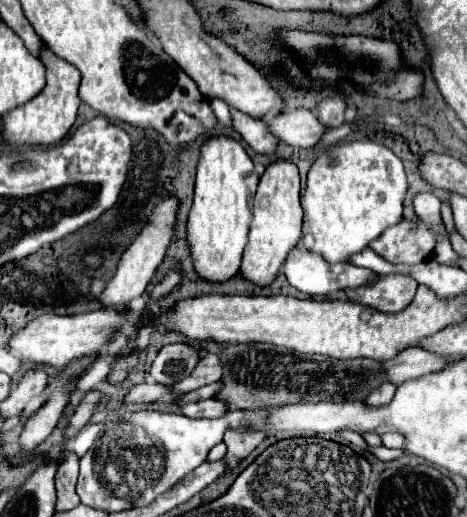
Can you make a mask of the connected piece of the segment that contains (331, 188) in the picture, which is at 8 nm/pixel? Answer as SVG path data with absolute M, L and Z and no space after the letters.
M373 140L331 146L313 162L302 197L304 220L315 236L315 250L329 262L347 262L351 254L367 248L385 228L403 218L405 192L403 162L387 146Z

